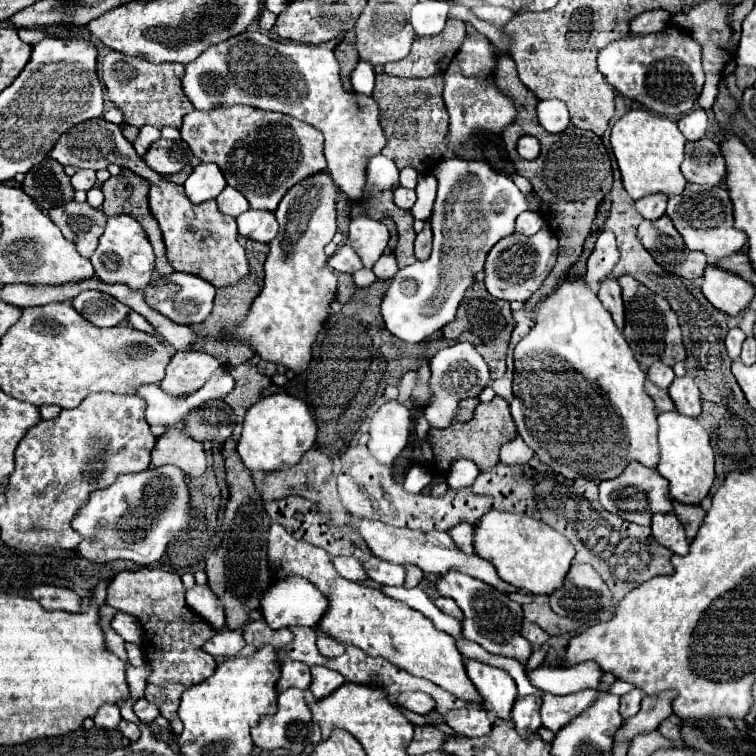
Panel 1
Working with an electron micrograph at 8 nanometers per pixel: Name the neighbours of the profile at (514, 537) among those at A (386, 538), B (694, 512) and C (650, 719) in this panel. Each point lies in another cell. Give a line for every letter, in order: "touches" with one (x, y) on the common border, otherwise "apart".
A: touches (496, 571)
B: apart
C: apart

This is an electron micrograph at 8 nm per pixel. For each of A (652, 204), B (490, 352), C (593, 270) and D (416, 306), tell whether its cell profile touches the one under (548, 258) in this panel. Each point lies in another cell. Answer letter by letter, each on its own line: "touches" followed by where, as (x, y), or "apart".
A: apart
B: touches (494, 296)
C: apart
D: touches (492, 247)

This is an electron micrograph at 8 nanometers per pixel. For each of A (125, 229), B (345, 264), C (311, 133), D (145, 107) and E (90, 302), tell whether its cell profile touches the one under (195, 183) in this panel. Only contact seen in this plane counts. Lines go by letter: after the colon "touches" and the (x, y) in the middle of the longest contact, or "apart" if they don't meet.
A: apart
B: apart
C: touches (218, 168)
D: apart
E: apart

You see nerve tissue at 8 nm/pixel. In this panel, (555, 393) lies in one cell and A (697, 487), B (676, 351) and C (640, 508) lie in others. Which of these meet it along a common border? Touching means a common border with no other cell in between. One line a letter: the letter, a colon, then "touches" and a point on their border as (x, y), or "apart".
A: touches (657, 439)
B: touches (632, 351)
C: touches (626, 467)

